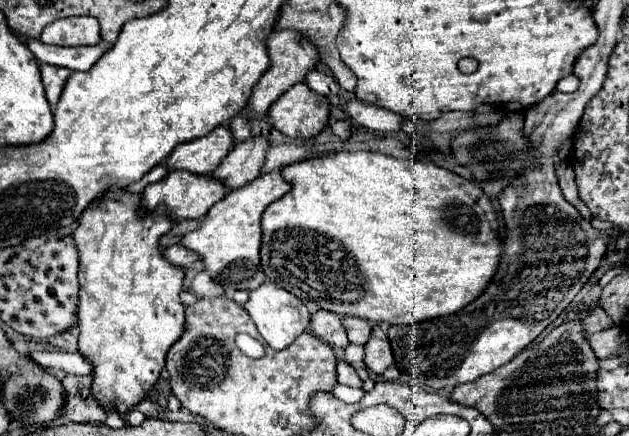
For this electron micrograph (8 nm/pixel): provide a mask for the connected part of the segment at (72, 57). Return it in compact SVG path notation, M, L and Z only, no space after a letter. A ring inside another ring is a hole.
M26 40L30 52L42 62L52 66L64 66L70 70L90 70L96 60L106 52L102 44L96 46L80 46L80 48L52 48L42 44L40 40Z

